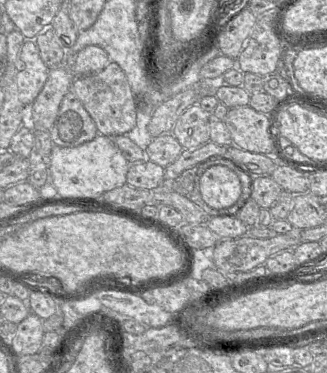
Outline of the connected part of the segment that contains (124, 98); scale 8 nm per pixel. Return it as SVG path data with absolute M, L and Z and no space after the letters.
M111 61L98 73L75 77L71 91L77 96L85 110L103 136L124 135L136 125L137 101L130 84L120 66Z

